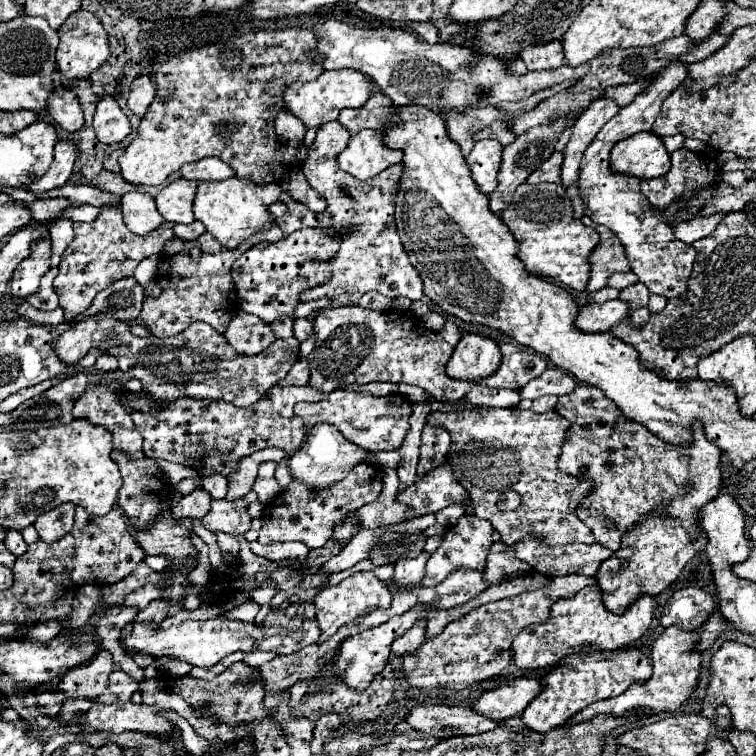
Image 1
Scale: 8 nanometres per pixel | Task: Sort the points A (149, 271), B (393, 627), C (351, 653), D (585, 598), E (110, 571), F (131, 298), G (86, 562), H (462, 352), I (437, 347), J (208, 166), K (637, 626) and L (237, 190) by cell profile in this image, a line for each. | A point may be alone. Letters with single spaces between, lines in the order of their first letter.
A
B C
D K
E G
F
H
I
J
L

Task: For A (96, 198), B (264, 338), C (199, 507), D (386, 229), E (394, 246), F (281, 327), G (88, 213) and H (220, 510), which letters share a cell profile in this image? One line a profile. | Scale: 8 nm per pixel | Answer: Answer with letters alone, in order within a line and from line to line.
A
B
C
D E
F
G
H

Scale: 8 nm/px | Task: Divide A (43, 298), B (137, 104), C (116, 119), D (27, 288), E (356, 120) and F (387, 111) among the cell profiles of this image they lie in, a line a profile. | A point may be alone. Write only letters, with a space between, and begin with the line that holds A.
A
B
C
D
E F

